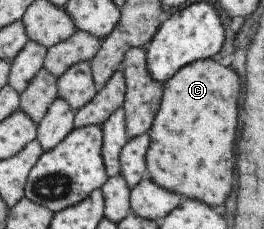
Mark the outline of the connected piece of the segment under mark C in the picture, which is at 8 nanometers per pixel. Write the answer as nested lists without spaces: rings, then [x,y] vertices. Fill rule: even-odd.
[[[210,59],[195,60],[163,83],[163,95],[145,154],[146,178],[184,198],[220,206],[232,190],[234,138],[240,80],[232,68]]]

